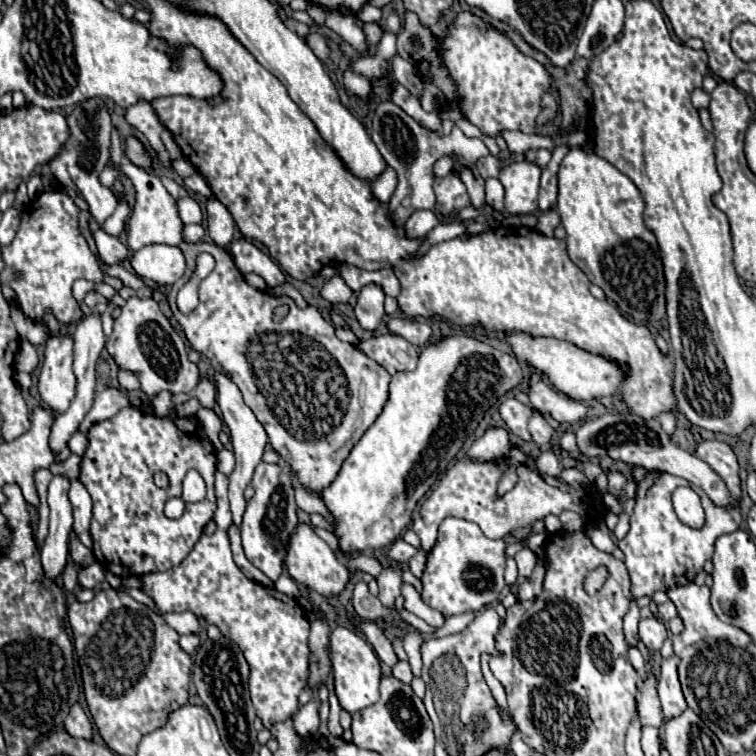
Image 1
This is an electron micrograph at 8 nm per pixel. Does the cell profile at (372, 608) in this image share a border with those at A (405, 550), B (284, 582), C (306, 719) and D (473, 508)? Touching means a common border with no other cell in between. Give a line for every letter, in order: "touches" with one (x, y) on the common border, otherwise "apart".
A: apart
B: apart
C: apart
D: apart

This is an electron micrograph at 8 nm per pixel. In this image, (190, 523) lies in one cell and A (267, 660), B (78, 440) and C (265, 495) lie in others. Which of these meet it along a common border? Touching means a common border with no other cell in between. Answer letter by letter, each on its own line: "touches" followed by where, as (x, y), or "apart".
A: touches (177, 564)
B: touches (87, 444)
C: apart

